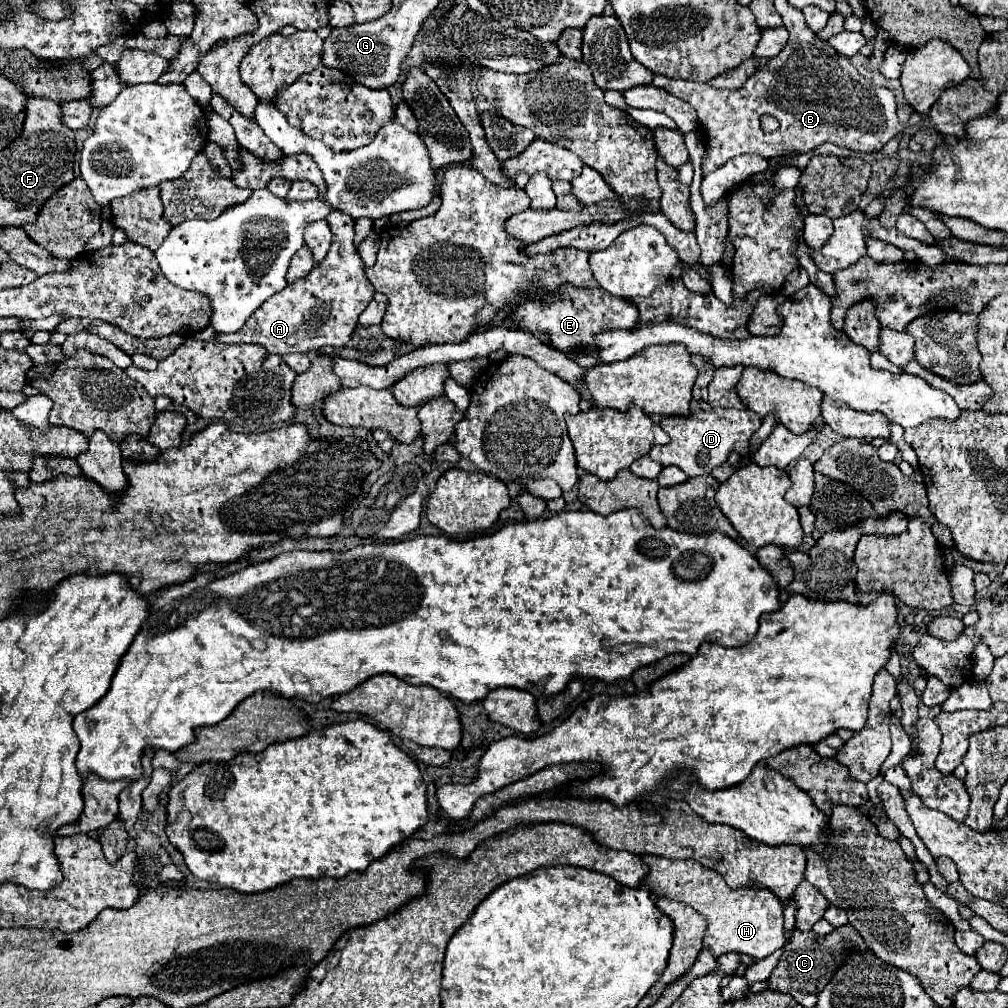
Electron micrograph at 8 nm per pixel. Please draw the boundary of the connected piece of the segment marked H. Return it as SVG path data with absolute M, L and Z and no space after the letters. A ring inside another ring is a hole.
M652 854L642 856L642 860L650 866L650 872L648 872L644 884L648 884L656 896L666 896L666 898L684 902L708 918L708 930L704 936L704 946L710 948L710 952L716 958L722 954L728 954L728 952L738 952L738 954L748 954L756 960L762 960L786 944L784 928L782 928L784 904L772 890L756 888L756 886L732 890L718 872L714 872L712 868L702 868L702 864L698 864L694 860L668 860L662 856L652 856Z

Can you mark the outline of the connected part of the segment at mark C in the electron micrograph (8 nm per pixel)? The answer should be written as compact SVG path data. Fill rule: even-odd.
M846 924L846 926L840 926L836 928L832 934L828 936L816 936L812 930L810 932L800 932L800 930L794 930L792 932L792 938L790 942L786 944L786 950L770 978L770 984L774 990L780 990L780 992L788 992L788 990L806 990L806 992L812 992L812 994L818 994L820 988L824 984L830 982L830 976L834 976L838 964L842 964L842 956L848 956L848 950L852 946L858 946L862 950L868 950L862 936L856 932L854 926Z

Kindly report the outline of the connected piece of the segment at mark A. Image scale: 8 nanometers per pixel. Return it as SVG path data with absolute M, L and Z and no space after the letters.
M330 212L326 222L334 234L332 248L326 260L306 278L288 284L278 296L272 296L258 308L254 316L236 334L218 334L222 344L260 344L272 354L312 352L322 346L342 348L348 344L358 316L366 310L374 296L374 286L368 284L362 260L354 248L354 220L342 212Z

